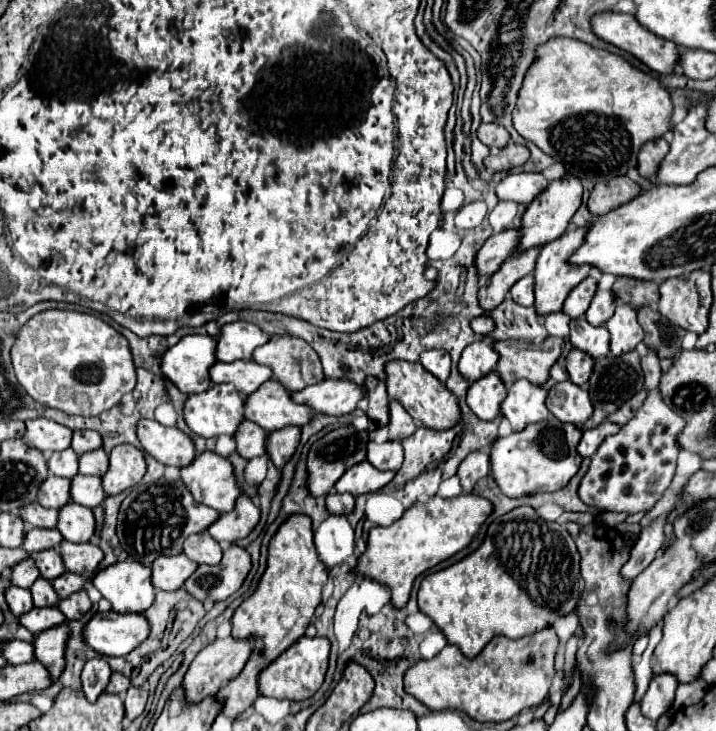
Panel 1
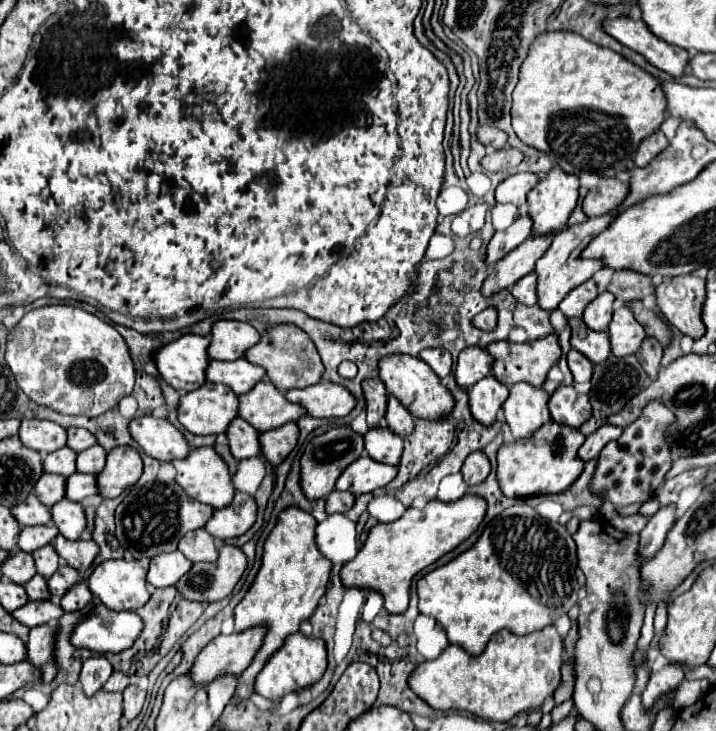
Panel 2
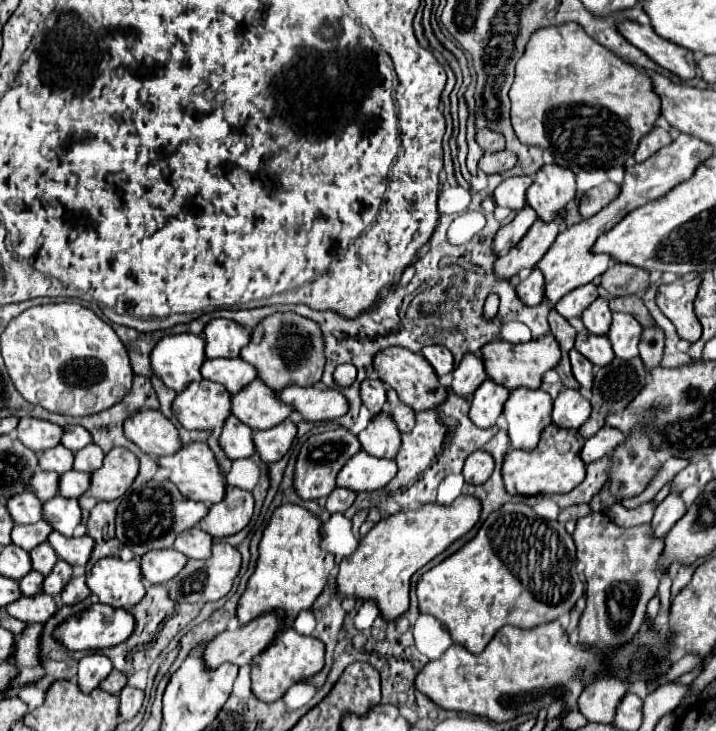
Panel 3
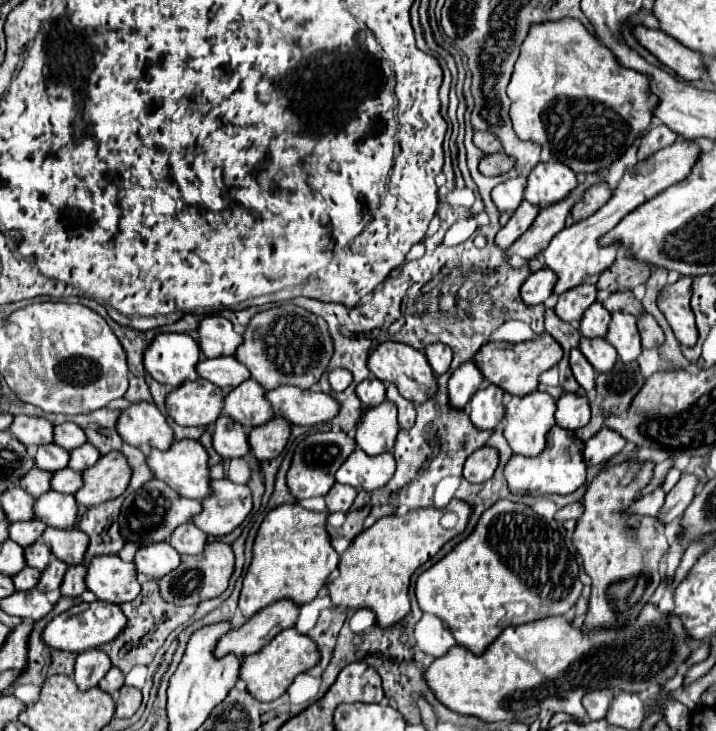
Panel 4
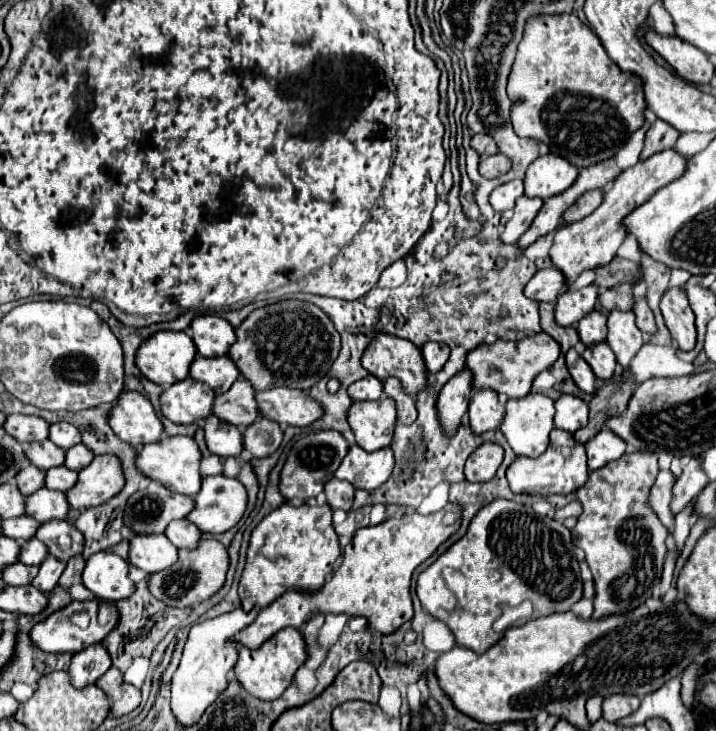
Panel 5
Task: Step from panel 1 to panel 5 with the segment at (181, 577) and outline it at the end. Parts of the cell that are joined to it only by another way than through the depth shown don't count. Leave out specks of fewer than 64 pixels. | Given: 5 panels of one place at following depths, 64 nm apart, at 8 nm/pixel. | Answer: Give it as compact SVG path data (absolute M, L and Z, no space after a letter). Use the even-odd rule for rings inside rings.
M164 534L134 536L130 540L130 564L144 570L146 574L156 574L158 570L170 568L178 560L178 550L170 544Z

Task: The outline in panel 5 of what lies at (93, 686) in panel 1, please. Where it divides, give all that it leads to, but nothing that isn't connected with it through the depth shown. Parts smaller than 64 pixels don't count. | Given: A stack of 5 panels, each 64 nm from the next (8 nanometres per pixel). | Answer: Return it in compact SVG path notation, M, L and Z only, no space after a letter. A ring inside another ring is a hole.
M102 644L88 646L82 652L76 652L72 656L70 664L70 676L72 684L76 688L84 688L88 684L94 684L106 670L110 668L110 654Z

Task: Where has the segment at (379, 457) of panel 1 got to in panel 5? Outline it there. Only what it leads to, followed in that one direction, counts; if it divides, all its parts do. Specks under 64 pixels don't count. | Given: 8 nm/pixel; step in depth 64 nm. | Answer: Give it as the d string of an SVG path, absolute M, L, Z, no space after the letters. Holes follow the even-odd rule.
M392 398L374 402L354 402L350 408L350 428L356 444L366 452L390 446L396 426L396 406Z

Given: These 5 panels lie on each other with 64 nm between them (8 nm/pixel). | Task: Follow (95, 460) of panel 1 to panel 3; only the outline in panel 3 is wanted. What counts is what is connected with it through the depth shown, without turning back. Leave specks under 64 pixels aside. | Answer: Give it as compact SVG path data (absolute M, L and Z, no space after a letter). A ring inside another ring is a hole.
M88 444L86 448L76 452L74 470L78 470L78 472L94 472L94 470L98 470L102 466L102 460L104 460L102 448L96 446L96 444Z

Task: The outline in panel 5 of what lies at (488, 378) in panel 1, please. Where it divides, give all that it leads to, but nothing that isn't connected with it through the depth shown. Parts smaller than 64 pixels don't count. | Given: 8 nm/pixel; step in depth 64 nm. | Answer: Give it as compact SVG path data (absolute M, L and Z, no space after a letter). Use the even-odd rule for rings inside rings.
M474 390L468 416L472 430L476 434L484 434L488 430L498 430L504 418L504 406L498 402L498 394L494 394L494 390Z

